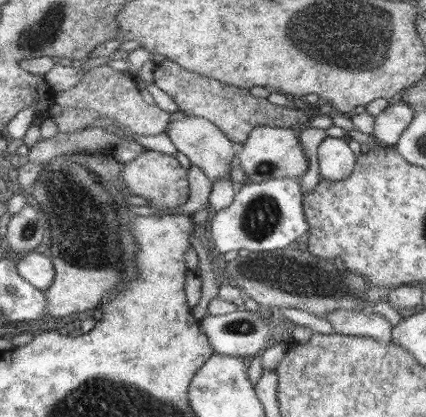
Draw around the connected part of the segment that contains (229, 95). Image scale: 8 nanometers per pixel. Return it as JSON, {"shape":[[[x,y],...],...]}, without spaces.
{"shape":[[[163,60],[155,65],[152,72],[153,84],[168,94],[176,106],[183,110],[185,117],[205,118],[215,124],[236,146],[240,145],[257,127],[287,127],[304,124],[312,117],[298,108],[275,106],[266,98],[249,95],[248,89],[226,85],[218,80],[207,78],[185,70],[171,61]]]}

